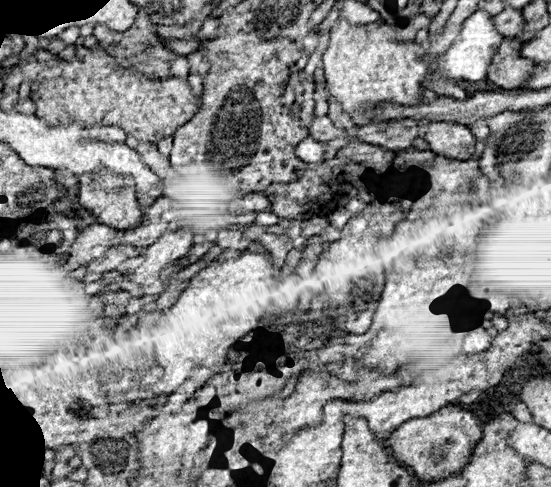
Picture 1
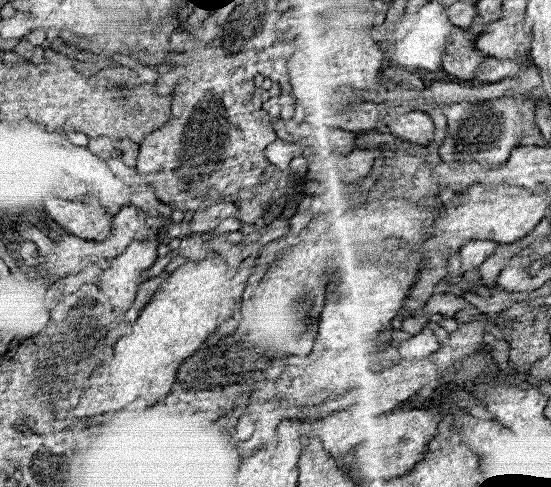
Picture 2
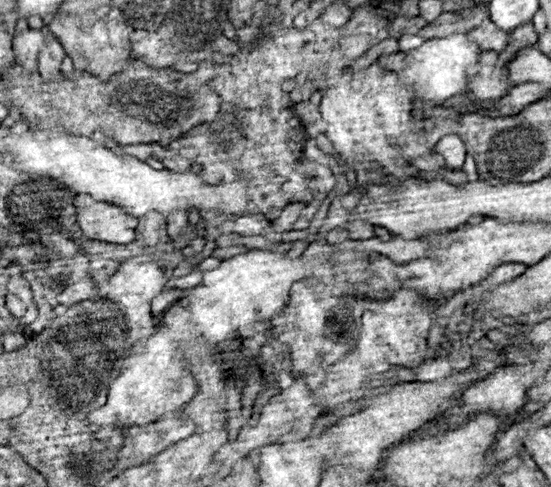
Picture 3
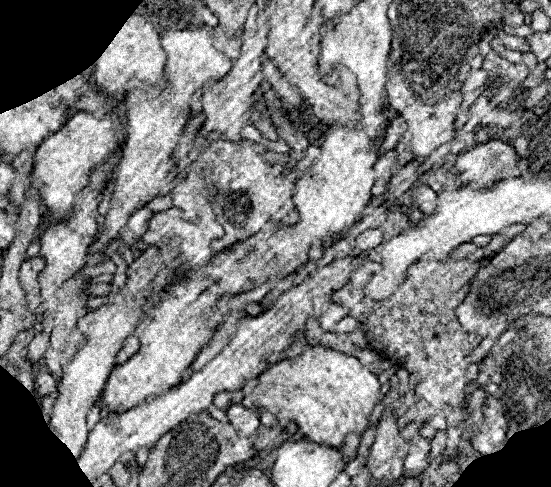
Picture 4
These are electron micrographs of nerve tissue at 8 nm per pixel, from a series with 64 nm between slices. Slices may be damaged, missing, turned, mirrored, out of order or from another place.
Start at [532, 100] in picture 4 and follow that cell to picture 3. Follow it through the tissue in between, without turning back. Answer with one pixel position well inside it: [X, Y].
[14, 254]

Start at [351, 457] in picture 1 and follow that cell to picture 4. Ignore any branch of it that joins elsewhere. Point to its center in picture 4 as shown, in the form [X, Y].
[126, 44]

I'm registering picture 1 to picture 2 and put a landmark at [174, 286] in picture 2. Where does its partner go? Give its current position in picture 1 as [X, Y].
[215, 274]

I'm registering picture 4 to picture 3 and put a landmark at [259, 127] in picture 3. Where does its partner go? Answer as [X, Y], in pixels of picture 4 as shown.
[415, 328]

